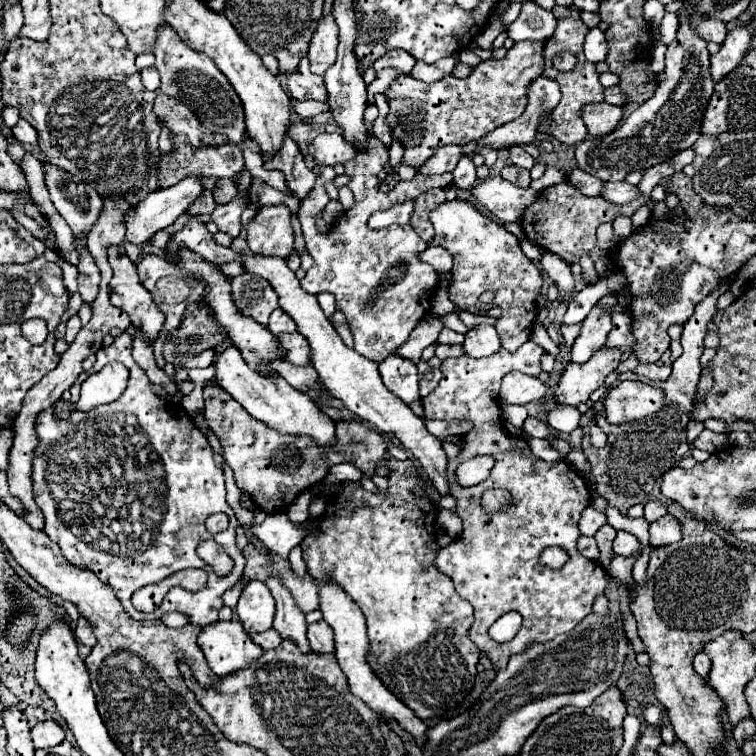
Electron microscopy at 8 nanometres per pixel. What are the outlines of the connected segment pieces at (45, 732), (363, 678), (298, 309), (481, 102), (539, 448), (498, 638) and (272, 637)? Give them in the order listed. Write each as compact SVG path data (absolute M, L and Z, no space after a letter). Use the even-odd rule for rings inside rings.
M43 720L31 728L31 738L35 748L49 748L65 740L65 732L55 720Z
M315 580L317 582L317 590L319 590L319 610L323 614L323 620L333 628L335 632L335 656L339 660L339 666L343 670L343 674L347 676L349 682L349 690L353 696L361 698L369 708L373 708L379 716L383 716L385 720L395 720L405 732L409 732L417 746L423 748L427 744L427 730L429 726L425 722L421 722L413 710L409 710L409 706L405 706L393 692L389 692L385 688L385 684L373 674L369 662L367 662L367 654L369 654L369 638L367 638L367 630L365 630L365 616L359 610L359 606L349 598L349 594L345 594L345 590L341 586L337 586L333 580Z
M253 254L253 256L243 256L243 262L245 262L247 272L259 274L269 280L269 284L273 286L273 290L279 296L281 310L285 310L297 322L297 332L301 332L309 340L311 366L317 370L319 380L327 388L327 392L333 398L341 400L347 410L357 414L371 428L375 428L383 434L395 434L399 438L399 442L405 448L409 448L411 454L419 460L419 464L423 466L425 474L429 476L429 480L433 482L437 492L441 496L449 496L451 490L449 490L449 482L447 482L447 456L443 452L441 440L427 432L425 422L405 402L401 402L397 396L389 394L389 390L381 382L381 374L377 368L379 364L373 360L367 360L365 356L357 354L353 348L347 348L341 342L333 324L323 314L323 310L317 302L317 296L301 290L295 272L289 270L289 266L283 258L265 258L265 256Z
M515 42L501 60L485 60L477 64L469 78L443 78L425 84L401 74L385 92L391 112L387 124L393 128L393 138L405 146L403 162L419 168L433 156L433 148L445 144L467 144L481 140L497 126L503 126L523 114L527 106L527 84L543 74L543 42Z
M531 438L528 444L533 454L542 460L552 462L561 459L559 452L544 439Z
M511 610L507 614L503 614L491 628L489 628L489 636L495 640L495 642L509 642L511 638L515 638L515 634L519 632L521 628L521 614L517 610Z
M271 628L271 630L265 630L265 632L259 632L259 634L253 634L251 640L255 644L259 644L263 650L269 650L273 646L279 646L281 644L281 636Z

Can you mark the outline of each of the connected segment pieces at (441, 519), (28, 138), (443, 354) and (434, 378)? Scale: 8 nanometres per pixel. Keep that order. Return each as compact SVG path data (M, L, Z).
M439 508L437 512L437 524L447 530L447 534L451 538L457 538L461 534L461 518L457 514L453 514L451 510L445 510L445 508Z
M19 118L19 122L11 130L13 130L13 136L15 136L15 140L19 144L29 146L29 144L37 142L37 130L27 120L23 120L23 118Z
M439 344L435 350L435 356L439 356L441 360L449 358L449 356L463 356L463 344Z
M431 368L429 372L425 372L425 374L423 374L423 378L421 378L421 382L419 382L421 396L427 396L429 392L433 392L433 390L437 388L439 380L441 380L441 370L437 370L437 368Z

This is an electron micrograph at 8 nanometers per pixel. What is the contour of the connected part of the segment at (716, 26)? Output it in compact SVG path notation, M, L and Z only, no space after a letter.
M693 18L693 26L695 26L695 30L697 30L707 42L723 44L725 32L727 32L727 28L725 28L723 22L719 22L719 20L715 20L715 18L703 18L703 20Z

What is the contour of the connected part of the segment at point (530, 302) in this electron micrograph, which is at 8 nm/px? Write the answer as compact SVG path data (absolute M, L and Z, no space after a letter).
M445 200L429 212L429 220L435 228L435 236L429 246L443 246L453 256L453 280L447 288L449 300L457 308L467 310L479 304L483 292L493 292L493 306L503 310L495 322L501 346L509 352L515 352L531 338L533 332L537 318L535 300L543 286L539 268L521 252L519 240L511 232L507 232L503 224L497 224L483 216L467 200Z

